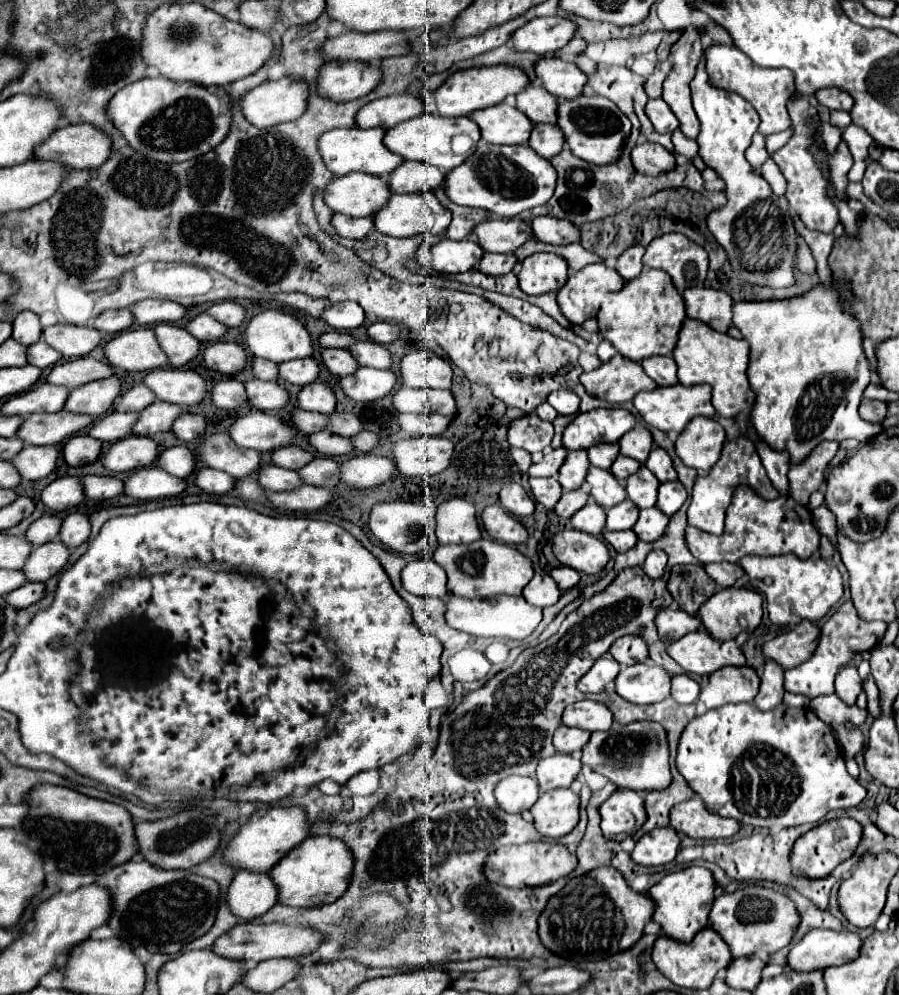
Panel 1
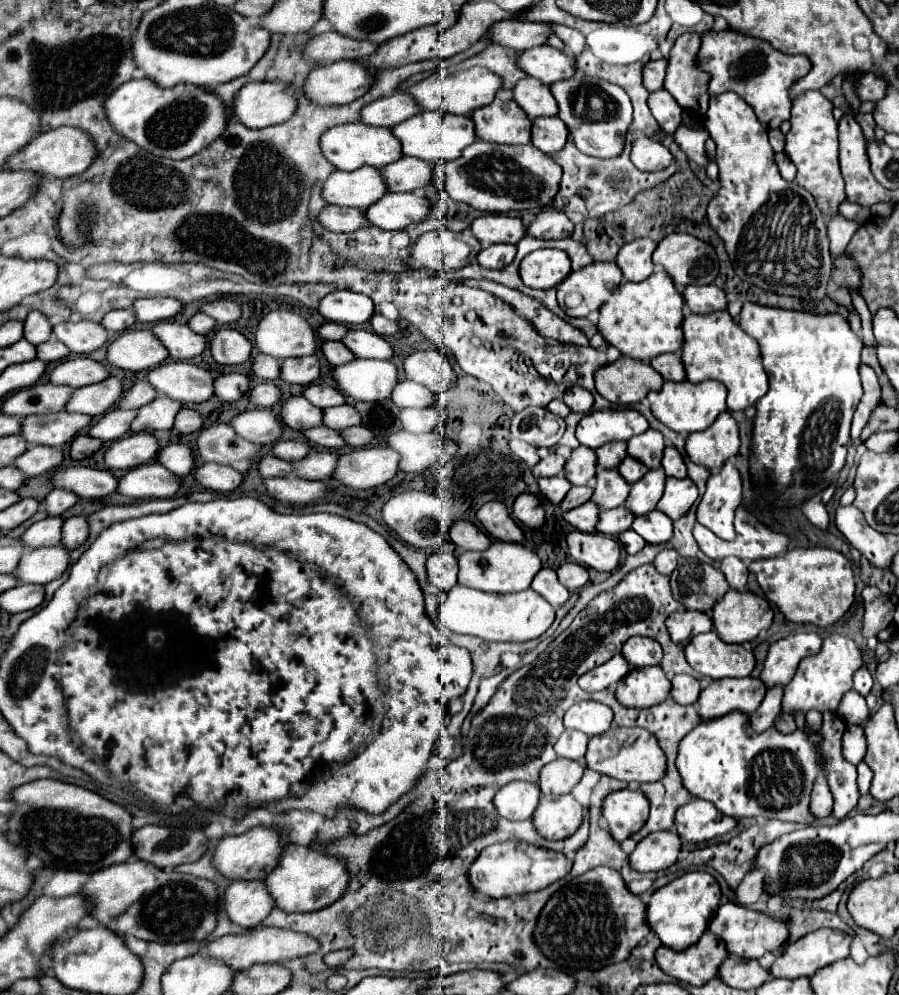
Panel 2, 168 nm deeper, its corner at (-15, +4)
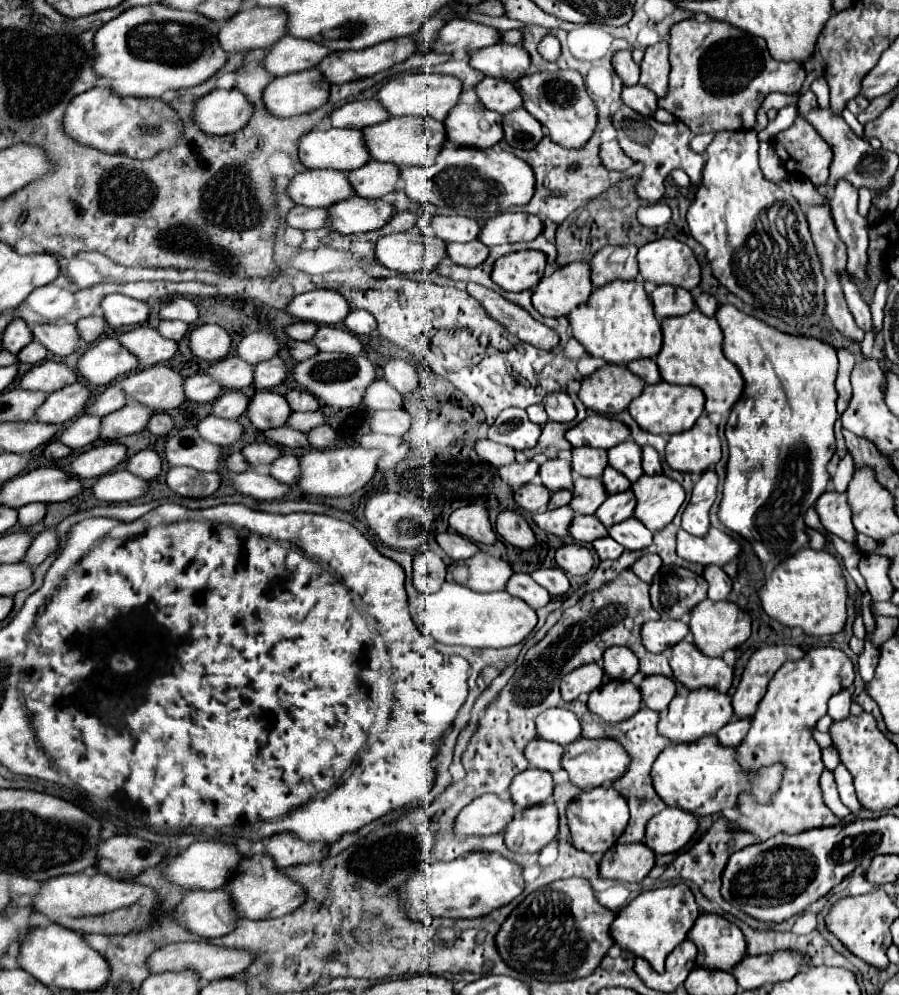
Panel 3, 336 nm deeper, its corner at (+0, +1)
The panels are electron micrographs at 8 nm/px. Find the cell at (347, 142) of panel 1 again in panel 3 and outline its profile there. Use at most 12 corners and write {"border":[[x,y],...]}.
{"border":[[312,130],[298,142],[306,168],[352,172],[370,162],[360,130]]}

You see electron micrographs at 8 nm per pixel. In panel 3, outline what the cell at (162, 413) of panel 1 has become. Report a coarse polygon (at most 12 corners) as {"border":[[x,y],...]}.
{"border":[[128,402],[102,418],[100,438],[116,440],[148,426],[152,412]]}

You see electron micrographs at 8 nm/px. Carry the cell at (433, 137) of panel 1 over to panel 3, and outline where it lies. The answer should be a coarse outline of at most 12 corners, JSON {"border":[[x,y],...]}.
{"border":[[400,116],[362,130],[370,156],[432,166],[444,124]]}

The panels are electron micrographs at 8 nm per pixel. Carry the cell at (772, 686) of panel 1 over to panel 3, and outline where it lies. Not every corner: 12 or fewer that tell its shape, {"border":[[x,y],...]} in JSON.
{"border":[[732,718],[716,738],[738,746],[748,734],[752,718]]}

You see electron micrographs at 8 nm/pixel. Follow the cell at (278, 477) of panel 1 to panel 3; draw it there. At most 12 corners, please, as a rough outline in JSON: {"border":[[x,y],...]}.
{"border":[[234,452],[226,458],[230,472],[246,472],[250,464],[244,460],[242,452]]}

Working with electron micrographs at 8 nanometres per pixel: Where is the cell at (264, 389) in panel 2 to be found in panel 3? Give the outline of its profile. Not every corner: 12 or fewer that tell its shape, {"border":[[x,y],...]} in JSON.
{"border":[[242,390],[224,392],[212,408],[220,418],[240,418],[248,410]]}

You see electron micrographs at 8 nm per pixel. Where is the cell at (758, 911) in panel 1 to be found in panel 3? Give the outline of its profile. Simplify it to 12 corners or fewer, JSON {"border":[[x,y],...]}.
{"border":[[702,912],[688,932],[696,964],[732,972],[746,956],[744,934]]}

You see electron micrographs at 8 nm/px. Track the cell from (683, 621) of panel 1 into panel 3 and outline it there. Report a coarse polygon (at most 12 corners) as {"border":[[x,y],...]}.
{"border":[[680,620],[646,622],[642,644],[662,654],[688,638]]}

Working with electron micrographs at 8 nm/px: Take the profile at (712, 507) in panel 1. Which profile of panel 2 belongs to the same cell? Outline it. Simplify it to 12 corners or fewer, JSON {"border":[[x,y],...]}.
{"border":[[731,457],[697,507],[697,521],[735,539],[741,477]]}

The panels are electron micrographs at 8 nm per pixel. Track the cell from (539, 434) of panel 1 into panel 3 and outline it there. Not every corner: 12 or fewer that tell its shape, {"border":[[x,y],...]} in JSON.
{"border":[[506,408],[488,438],[526,450],[538,444],[542,426],[526,410]]}

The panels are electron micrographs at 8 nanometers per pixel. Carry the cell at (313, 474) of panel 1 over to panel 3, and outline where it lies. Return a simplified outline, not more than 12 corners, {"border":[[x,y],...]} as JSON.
{"border":[[284,454],[270,466],[270,476],[284,484],[300,478],[300,460]]}

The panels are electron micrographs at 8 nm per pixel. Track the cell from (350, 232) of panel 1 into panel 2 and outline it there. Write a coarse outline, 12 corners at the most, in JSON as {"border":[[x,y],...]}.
{"border":[[327,205],[317,221],[327,231],[367,225],[361,209]]}

